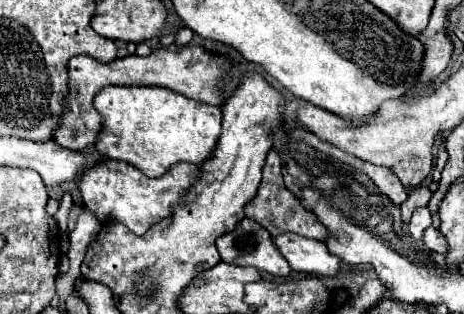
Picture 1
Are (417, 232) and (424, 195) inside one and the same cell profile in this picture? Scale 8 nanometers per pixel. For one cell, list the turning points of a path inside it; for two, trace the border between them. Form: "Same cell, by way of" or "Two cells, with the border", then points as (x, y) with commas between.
Two cells, with the border (406, 228), (410, 223), (412, 214), (415, 212), (415, 209), (427, 206)

